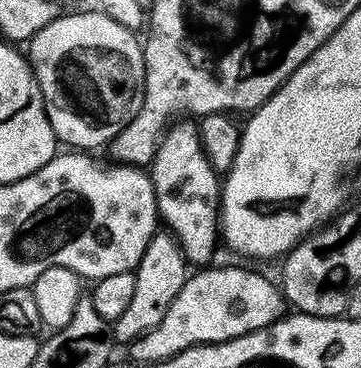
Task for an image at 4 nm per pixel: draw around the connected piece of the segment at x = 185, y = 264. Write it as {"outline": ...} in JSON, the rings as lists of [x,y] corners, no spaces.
{"outline":[[[157,231],[146,244],[145,254],[134,270],[136,278],[134,279],[134,295],[130,298],[130,304],[126,311],[118,315],[118,319],[111,322],[110,332],[121,346],[127,347],[132,344],[134,339],[154,331],[158,323],[166,316],[166,311],[170,311],[170,303],[178,296],[178,291],[186,283],[190,276],[190,264],[184,257],[176,238],[168,231]]]}

